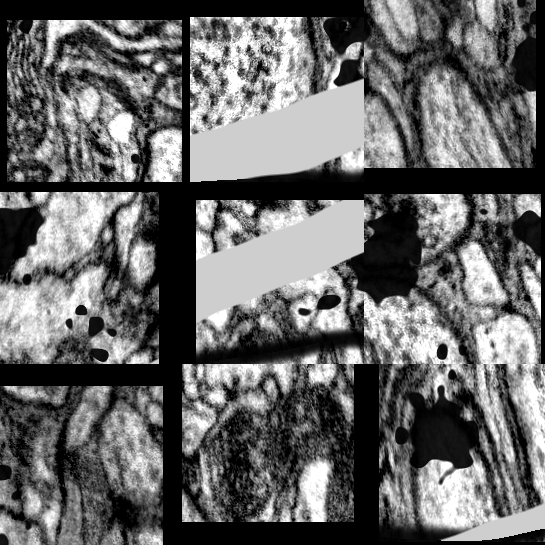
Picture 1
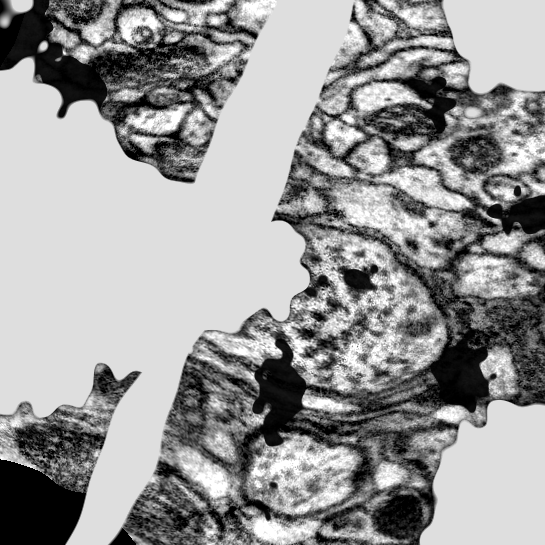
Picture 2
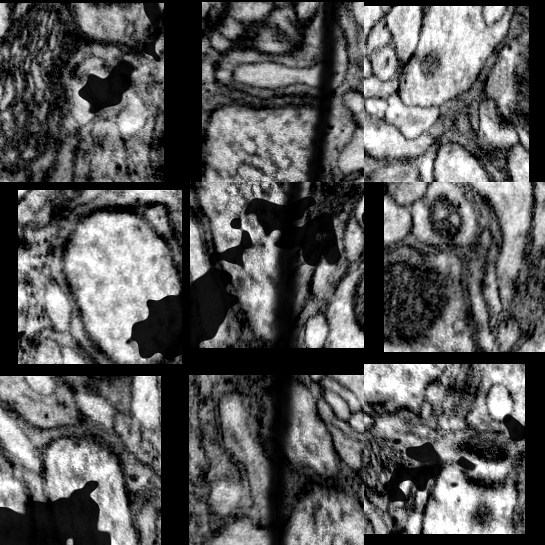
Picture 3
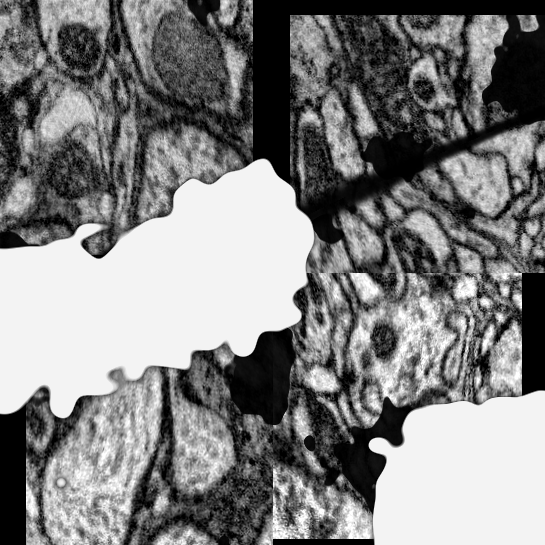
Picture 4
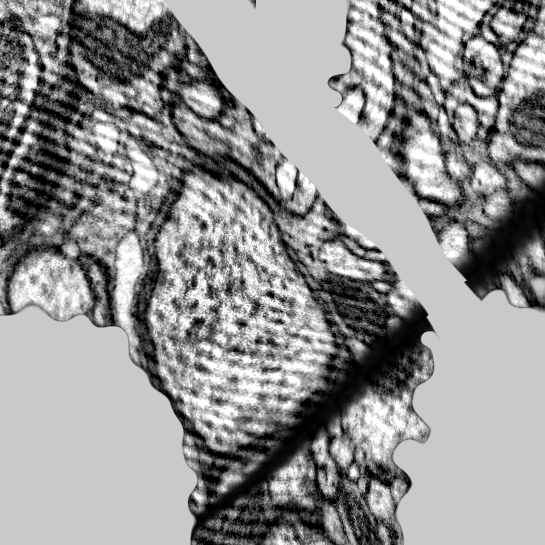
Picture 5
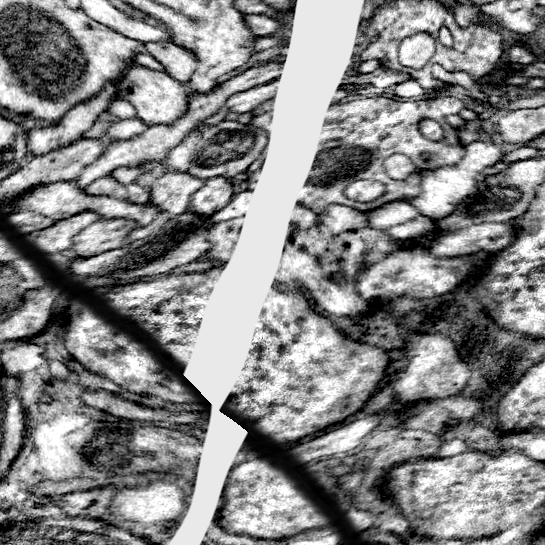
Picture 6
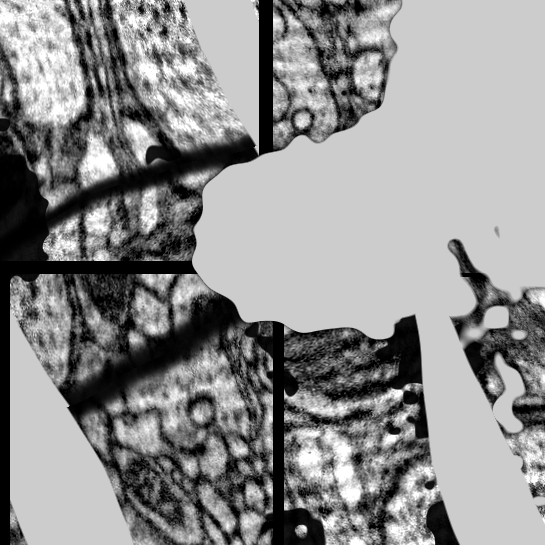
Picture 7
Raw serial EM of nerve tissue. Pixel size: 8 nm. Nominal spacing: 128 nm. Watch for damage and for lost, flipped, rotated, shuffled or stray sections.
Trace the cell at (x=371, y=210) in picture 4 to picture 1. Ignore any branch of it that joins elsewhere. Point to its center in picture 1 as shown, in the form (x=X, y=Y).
(x=204, y=215)

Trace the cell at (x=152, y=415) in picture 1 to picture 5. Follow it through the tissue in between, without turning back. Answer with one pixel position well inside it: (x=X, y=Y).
(x=343, y=452)

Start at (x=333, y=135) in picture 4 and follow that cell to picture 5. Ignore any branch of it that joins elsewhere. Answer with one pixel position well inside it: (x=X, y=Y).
(x=423, y=157)

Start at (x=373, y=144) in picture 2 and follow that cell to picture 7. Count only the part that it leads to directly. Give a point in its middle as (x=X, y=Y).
(x=148, y=315)

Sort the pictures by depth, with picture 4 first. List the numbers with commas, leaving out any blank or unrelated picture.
4, 2, 6, 7, 5, 3, 1

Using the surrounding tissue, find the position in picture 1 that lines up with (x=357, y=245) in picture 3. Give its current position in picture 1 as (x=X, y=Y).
(x=205, y=335)

